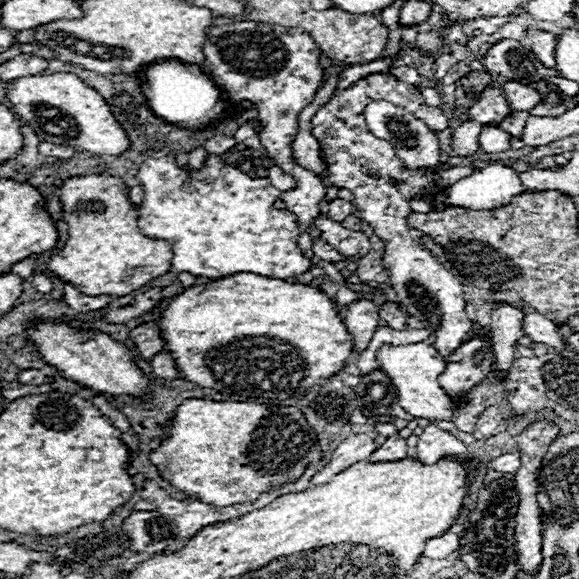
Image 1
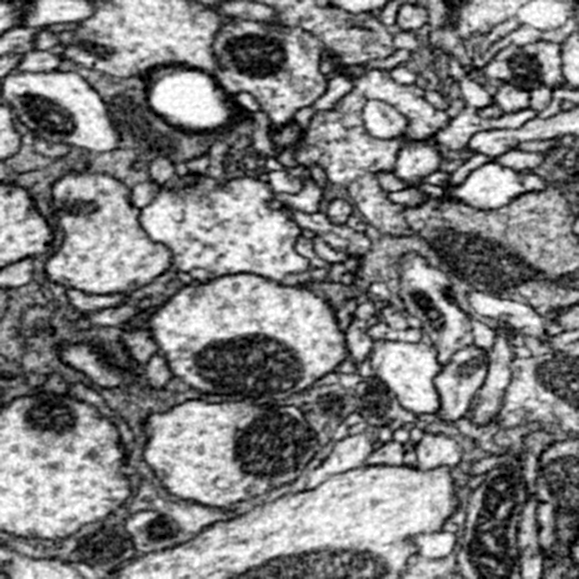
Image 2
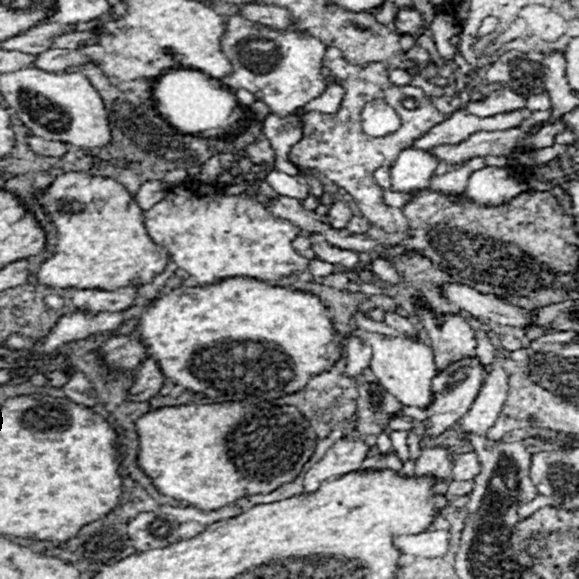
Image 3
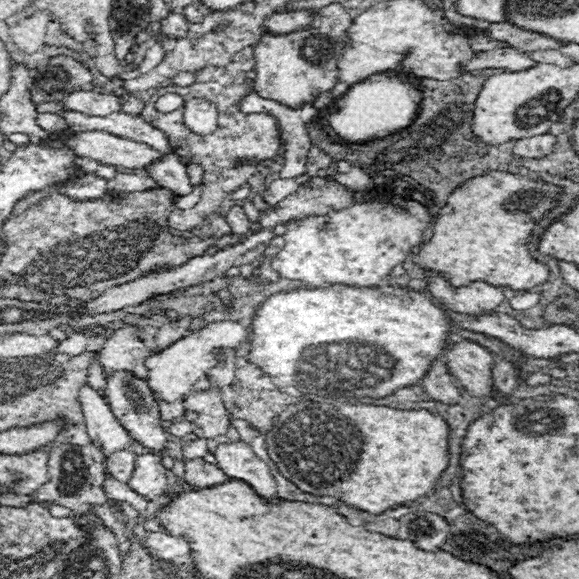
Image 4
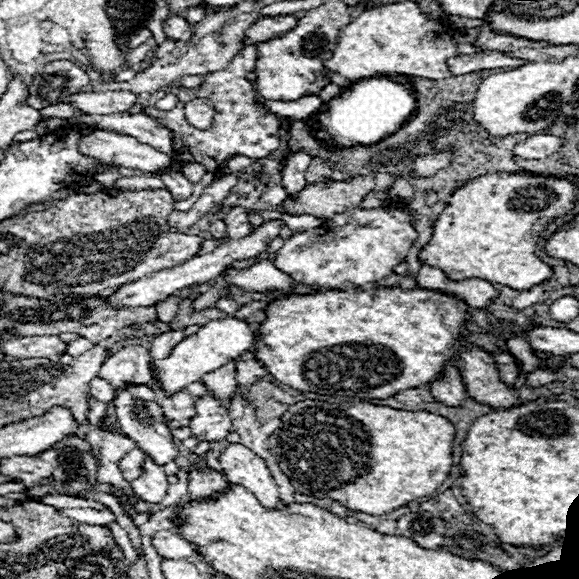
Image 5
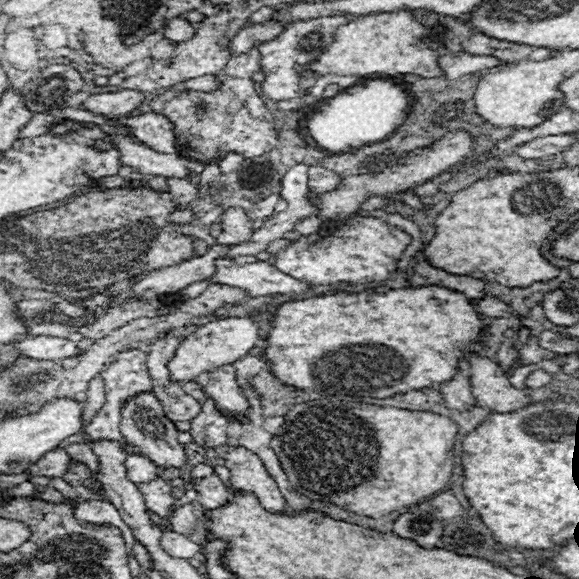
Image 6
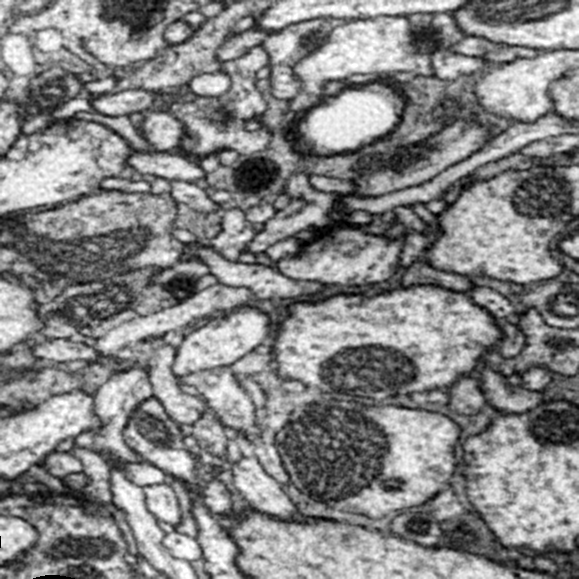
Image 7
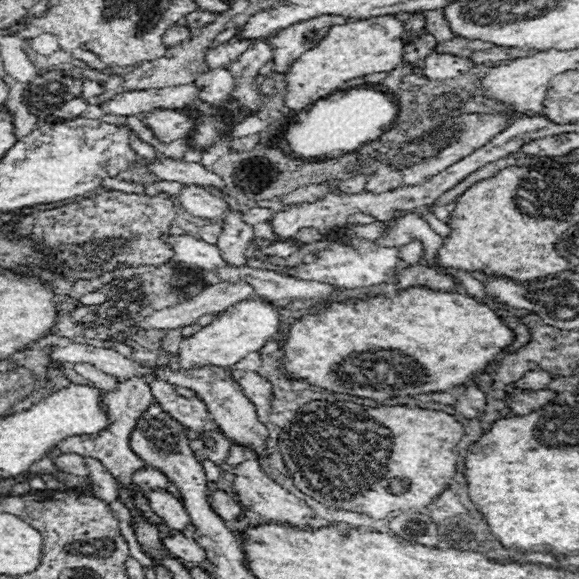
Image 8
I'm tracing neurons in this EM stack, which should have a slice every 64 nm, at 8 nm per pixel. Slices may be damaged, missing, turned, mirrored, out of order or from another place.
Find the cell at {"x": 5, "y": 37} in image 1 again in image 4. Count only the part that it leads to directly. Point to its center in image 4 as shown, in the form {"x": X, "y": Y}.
{"x": 526, "y": 40}

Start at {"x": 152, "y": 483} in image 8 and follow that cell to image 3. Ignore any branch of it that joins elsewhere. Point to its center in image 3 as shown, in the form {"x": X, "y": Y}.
{"x": 465, "y": 467}

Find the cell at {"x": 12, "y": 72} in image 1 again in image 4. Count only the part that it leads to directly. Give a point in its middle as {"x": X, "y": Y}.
{"x": 516, "y": 61}

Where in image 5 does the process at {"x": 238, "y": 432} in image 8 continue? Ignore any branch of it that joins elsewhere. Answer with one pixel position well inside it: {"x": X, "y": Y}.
{"x": 221, "y": 384}

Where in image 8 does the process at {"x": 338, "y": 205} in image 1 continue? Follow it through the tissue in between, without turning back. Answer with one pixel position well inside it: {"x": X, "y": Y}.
{"x": 237, "y": 235}

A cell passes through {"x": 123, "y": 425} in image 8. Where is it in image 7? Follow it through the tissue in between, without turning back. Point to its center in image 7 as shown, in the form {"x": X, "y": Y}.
{"x": 127, "y": 389}

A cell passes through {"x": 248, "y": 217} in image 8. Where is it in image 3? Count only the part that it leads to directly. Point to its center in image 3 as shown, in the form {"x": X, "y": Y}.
{"x": 294, "y": 187}

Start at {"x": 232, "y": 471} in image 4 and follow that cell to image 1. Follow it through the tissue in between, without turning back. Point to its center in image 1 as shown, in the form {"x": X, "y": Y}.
{"x": 357, "y": 448}

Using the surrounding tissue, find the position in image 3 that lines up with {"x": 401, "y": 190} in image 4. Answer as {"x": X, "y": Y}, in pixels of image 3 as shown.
{"x": 177, "y": 190}

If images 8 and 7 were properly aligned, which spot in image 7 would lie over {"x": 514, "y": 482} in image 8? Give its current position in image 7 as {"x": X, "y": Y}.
{"x": 514, "y": 482}

